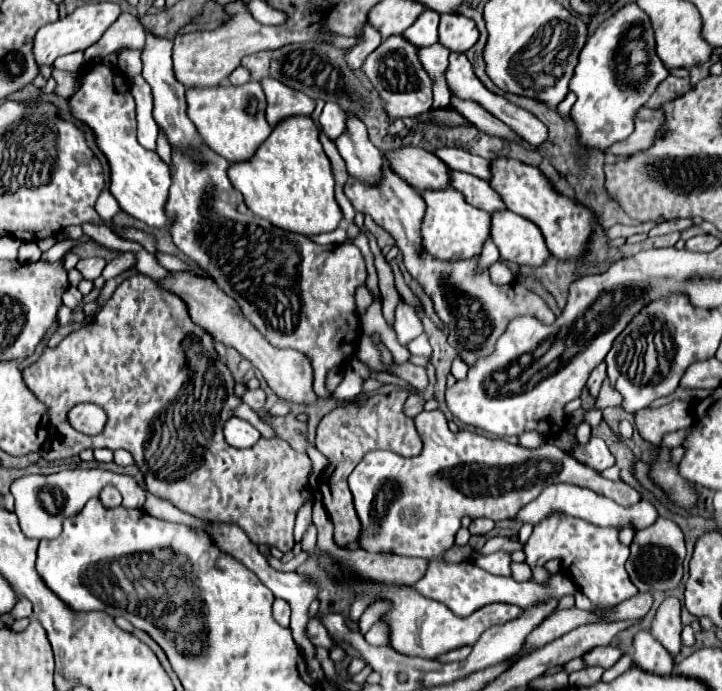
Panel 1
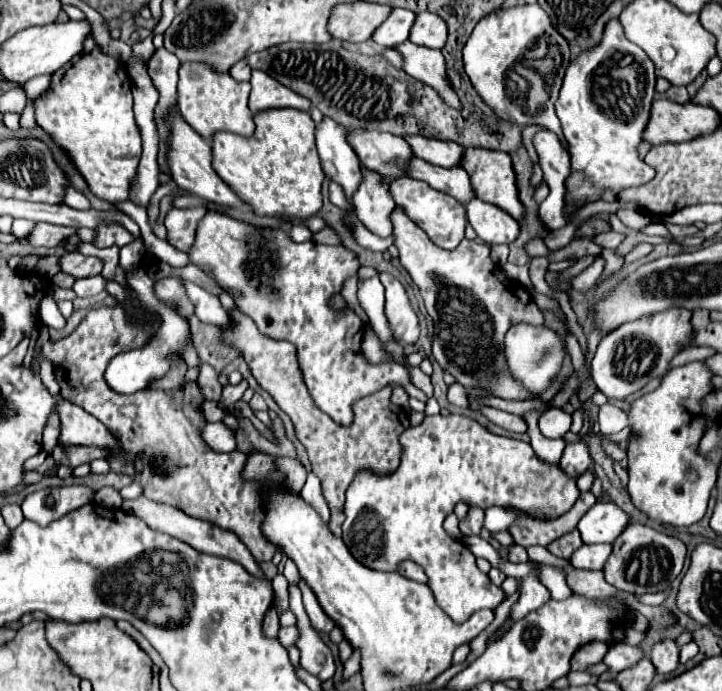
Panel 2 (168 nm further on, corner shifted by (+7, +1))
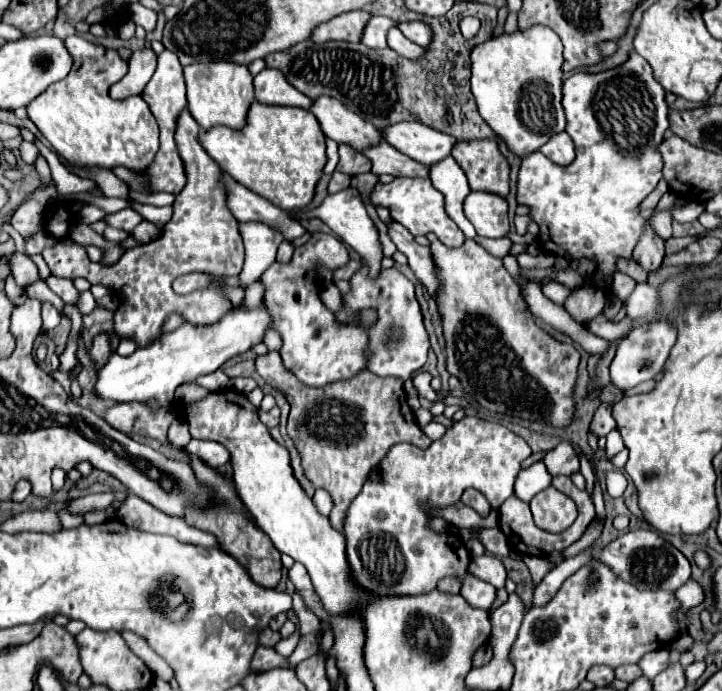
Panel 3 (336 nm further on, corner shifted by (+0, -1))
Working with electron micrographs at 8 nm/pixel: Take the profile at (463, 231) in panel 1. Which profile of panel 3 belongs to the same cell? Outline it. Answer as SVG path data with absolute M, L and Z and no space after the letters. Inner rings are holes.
M396 177L392 183L376 183L376 187L370 193L370 203L374 207L388 207L392 221L404 225L414 237L436 233L438 239L448 247L460 247L464 241L464 233L458 229L458 225L446 215L444 211L444 197L440 191L436 191L430 183L430 179L418 179L418 177Z

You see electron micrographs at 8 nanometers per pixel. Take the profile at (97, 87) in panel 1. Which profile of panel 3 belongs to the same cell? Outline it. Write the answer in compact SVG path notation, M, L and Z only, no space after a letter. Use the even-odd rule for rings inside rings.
M78 35L66 37L64 47L72 57L72 71L64 81L48 87L26 105L30 121L48 139L54 151L80 167L98 165L112 169L124 165L132 171L148 167L158 151L154 115L140 95L124 101L114 101L108 95L110 85L128 73L128 63L124 63L114 49L92 45Z

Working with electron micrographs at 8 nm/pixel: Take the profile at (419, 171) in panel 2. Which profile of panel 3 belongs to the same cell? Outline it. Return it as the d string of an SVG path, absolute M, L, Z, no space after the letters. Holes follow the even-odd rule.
M386 141L364 149L362 155L368 157L368 161L372 163L372 173L376 177L380 177L384 173L390 173L390 175L396 175L396 177L404 177L404 175L408 175L408 177L428 177L426 165L416 163L414 159L396 151Z

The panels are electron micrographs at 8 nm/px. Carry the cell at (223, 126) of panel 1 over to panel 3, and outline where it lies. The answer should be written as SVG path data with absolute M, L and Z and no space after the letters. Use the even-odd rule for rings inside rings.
M228 61L194 63L184 67L184 79L188 89L188 111L204 131L214 125L226 125L232 129L242 129L246 125L246 113L254 101L254 87L252 75L244 65Z

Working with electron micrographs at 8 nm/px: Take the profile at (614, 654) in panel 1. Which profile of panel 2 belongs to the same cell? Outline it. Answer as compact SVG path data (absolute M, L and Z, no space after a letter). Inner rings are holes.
M613 643L609 645L609 651L603 657L603 663L609 667L609 673L617 675L619 671L633 667L641 657L645 657L645 653L639 647L631 647L627 643Z

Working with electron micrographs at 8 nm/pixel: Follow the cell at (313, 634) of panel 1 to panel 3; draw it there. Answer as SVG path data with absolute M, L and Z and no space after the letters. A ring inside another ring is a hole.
M262 629L260 631L260 635L258 635L258 639L260 639L260 645L264 645L264 647L274 647L282 637L280 637L280 633L278 631L272 631L272 629Z

